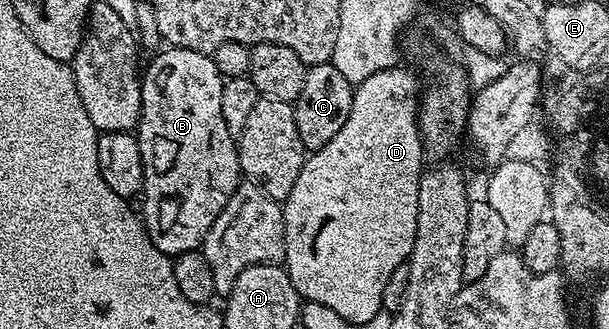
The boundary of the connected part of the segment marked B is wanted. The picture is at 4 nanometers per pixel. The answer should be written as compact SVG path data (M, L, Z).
M166 46L157 53L156 58L158 58L158 61L154 64L154 108L147 107L145 109L144 128L146 124L146 140L144 136L138 141L140 158L144 162L144 182L140 193L140 201L142 200L140 215L142 223L146 226L146 233L150 235L150 241L154 243L156 250L160 250L165 256L173 258L179 256L181 252L192 252L201 249L202 239L208 234L212 222L216 222L220 210L224 210L228 198L232 198L232 194L238 189L240 169L238 166L236 138L230 133L228 126L224 126L224 114L220 114L220 94L222 93L224 77L216 70L216 62L213 55L197 52L196 50L188 50L187 48L175 50L173 47Z

